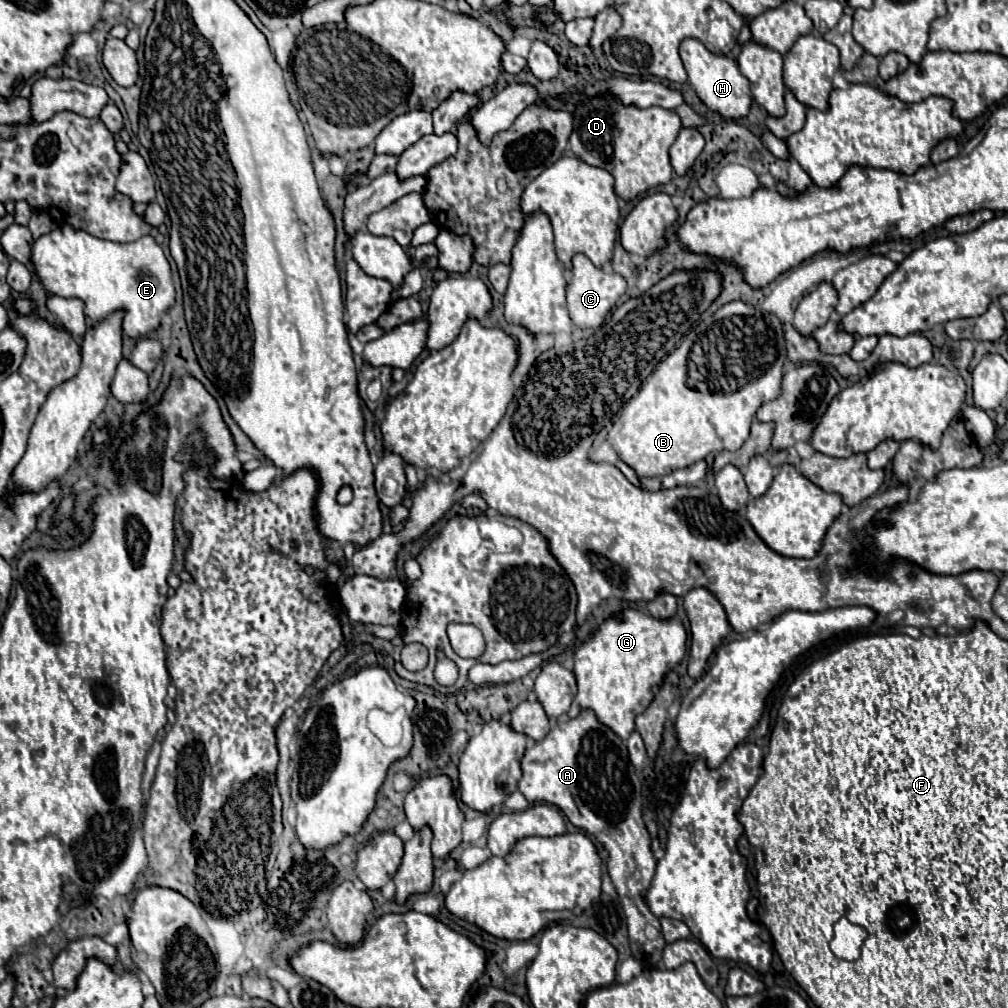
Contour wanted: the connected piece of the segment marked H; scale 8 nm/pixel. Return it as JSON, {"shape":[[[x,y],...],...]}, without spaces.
{"shape":[[[685,39],[681,43],[681,59],[683,59],[685,71],[689,75],[689,85],[695,89],[697,97],[711,111],[717,111],[721,117],[733,119],[733,121],[747,117],[751,101],[753,101],[751,89],[749,89],[749,79],[739,71],[737,63],[733,59],[727,59],[723,55],[713,55],[697,39]]]}

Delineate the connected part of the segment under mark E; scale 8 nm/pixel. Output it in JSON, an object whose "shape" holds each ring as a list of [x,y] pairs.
{"shape":[[[65,225],[65,231],[53,229],[33,243],[33,263],[41,283],[59,297],[81,299],[91,321],[103,321],[111,313],[123,311],[123,335],[135,341],[157,331],[163,313],[175,305],[169,261],[151,235],[133,243],[113,243]]]}

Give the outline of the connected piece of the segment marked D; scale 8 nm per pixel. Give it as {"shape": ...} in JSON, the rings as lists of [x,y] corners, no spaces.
{"shape":[[[599,95],[577,105],[573,117],[575,129],[569,139],[573,155],[591,167],[609,171],[615,177],[617,197],[631,201],[647,189],[671,181],[673,167],[669,163],[669,147],[681,131],[681,121],[673,111],[661,107],[625,107],[611,95]]]}

